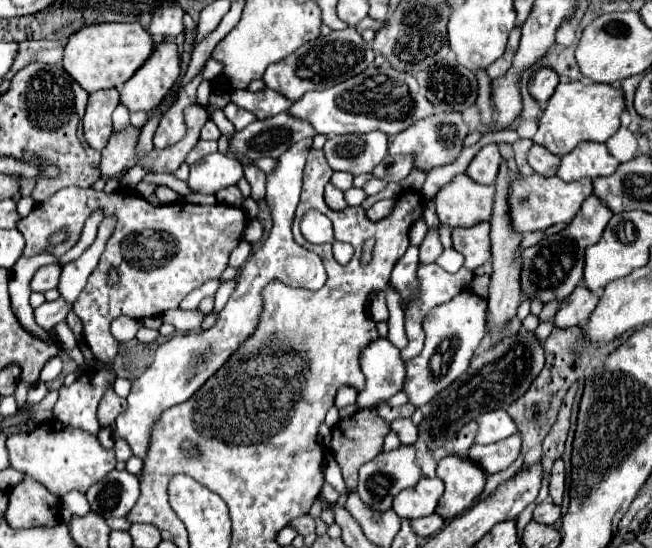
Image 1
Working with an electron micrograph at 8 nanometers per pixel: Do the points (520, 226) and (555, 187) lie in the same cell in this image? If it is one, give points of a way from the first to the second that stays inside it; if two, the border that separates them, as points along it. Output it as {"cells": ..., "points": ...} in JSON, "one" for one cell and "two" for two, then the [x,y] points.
{"cells":"one","points":[[541,209]]}

